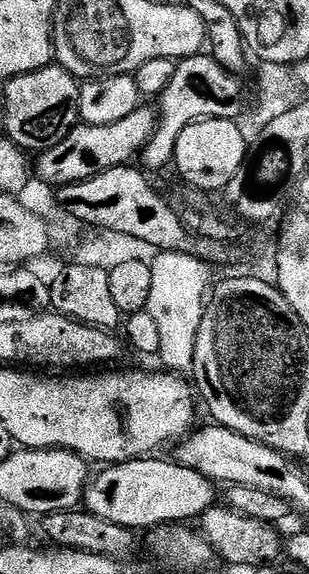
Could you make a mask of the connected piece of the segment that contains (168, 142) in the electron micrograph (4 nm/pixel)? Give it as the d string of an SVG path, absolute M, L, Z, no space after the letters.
M201 52L183 59L176 67L174 80L166 84L166 92L162 92L158 99L156 131L143 148L143 169L148 172L164 170L167 166L169 169L176 157L178 136L182 136L190 124L206 120L239 119L239 114L244 110L244 86L240 81L237 75L222 68L222 64L218 64L207 53Z

